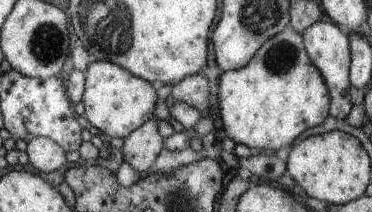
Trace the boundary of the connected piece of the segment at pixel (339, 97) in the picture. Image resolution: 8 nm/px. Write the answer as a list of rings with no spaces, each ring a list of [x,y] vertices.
[[[319,21],[306,28],[301,33],[302,39],[305,41],[307,52],[311,52],[310,60],[315,60],[315,64],[319,64],[319,72],[323,72],[326,84],[330,91],[330,115],[339,120],[347,119],[347,115],[351,112],[351,95],[349,95],[351,81],[349,78],[349,62],[351,62],[351,52],[349,52],[349,38],[335,26],[334,21]]]

